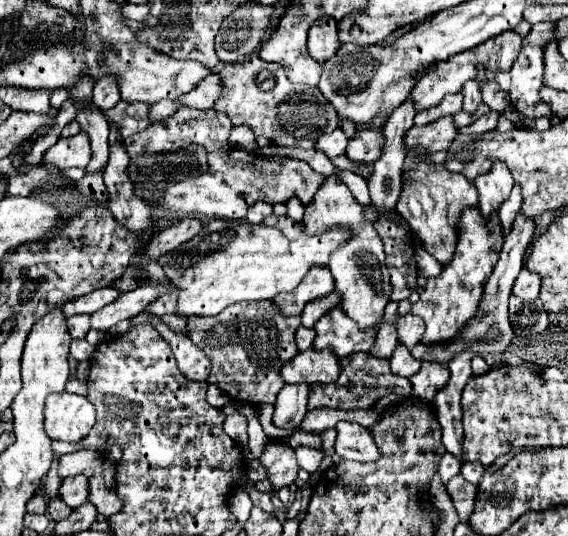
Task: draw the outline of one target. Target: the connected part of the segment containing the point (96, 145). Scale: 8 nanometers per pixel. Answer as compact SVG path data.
M83 109L77 117L83 131L87 131L91 141L91 161L87 165L87 171L97 171L107 163L109 157L109 123L97 109Z

